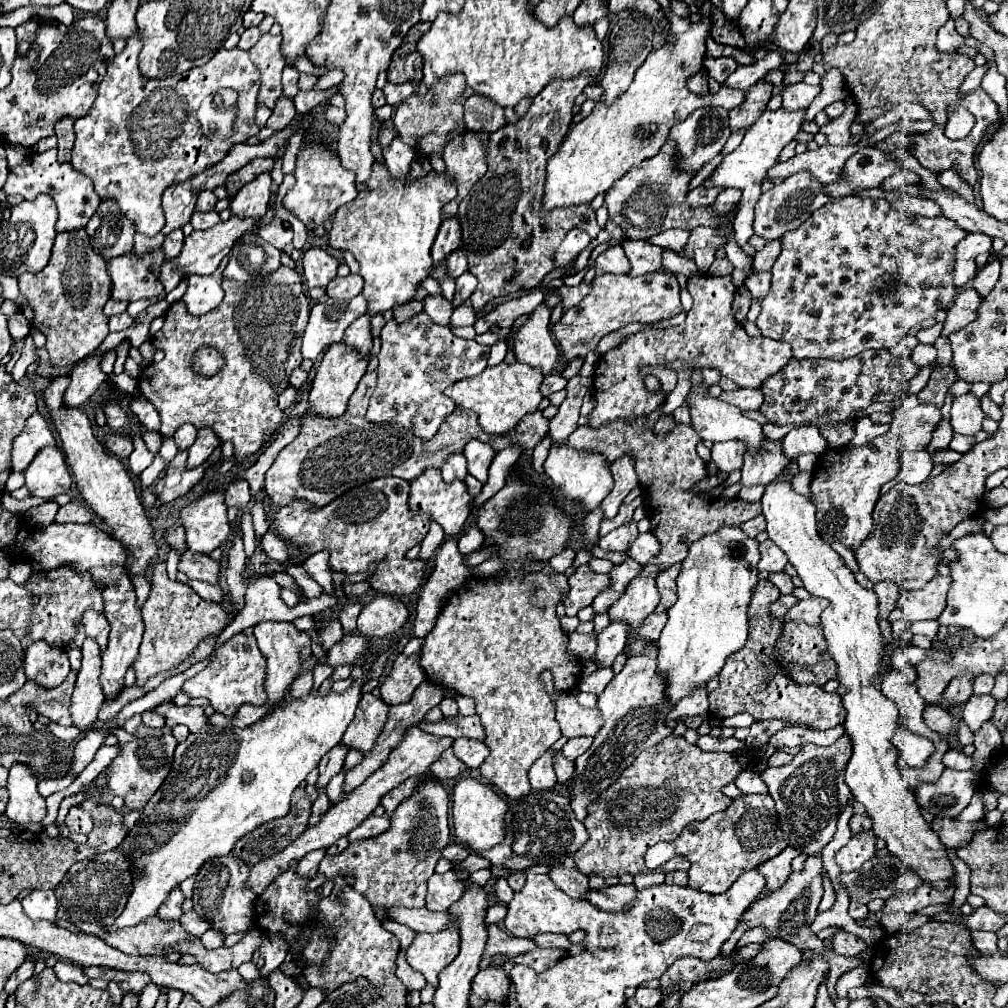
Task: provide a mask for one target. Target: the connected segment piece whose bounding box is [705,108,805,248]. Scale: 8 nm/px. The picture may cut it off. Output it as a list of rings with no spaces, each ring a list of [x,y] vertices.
[[[781,108],[779,110],[765,110],[759,116],[759,120],[747,130],[743,142],[723,158],[719,168],[713,172],[713,176],[705,182],[707,188],[711,186],[727,186],[727,188],[739,188],[742,192],[741,202],[737,207],[737,214],[734,219],[733,228],[735,229],[735,241],[739,248],[748,243],[754,234],[753,227],[753,206],[757,198],[761,196],[761,180],[765,178],[767,170],[775,164],[779,152],[797,136],[801,130],[801,124],[805,120],[805,110],[787,114]]]

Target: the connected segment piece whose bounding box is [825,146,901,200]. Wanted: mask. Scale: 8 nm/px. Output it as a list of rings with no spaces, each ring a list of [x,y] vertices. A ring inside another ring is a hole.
[[[865,146],[847,160],[845,178],[825,188],[833,200],[843,198],[849,196],[853,190],[879,186],[885,178],[889,178],[899,168],[901,166],[893,158],[887,158],[887,154],[883,154],[875,146]]]

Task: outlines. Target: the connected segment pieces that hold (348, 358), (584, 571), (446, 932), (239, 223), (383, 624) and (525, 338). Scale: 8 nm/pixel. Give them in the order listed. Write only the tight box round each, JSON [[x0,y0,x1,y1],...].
[[305,342,369,418],[563,564,609,616],[407,926,459,986],[159,216,259,292],[357,596,407,636],[511,302,559,374]]

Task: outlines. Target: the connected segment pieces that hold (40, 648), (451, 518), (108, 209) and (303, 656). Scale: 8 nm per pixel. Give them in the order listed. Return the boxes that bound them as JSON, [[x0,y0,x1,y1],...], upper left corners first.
[[25,642,69,688],[409,468,471,536],[85,198,135,260],[253,620,311,706]]

